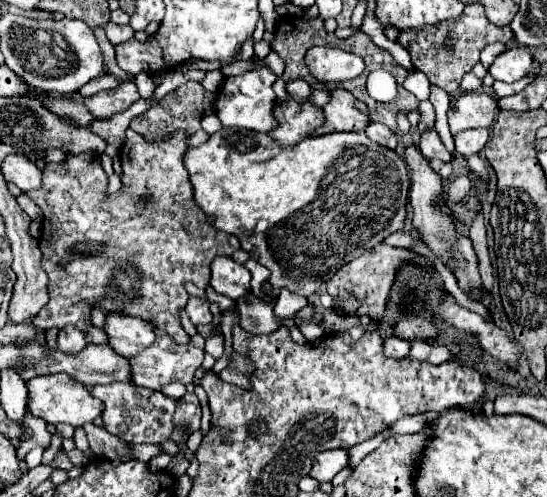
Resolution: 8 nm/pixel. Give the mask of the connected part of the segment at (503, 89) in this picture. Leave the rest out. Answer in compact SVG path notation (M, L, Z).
M525 76L523 80L513 82L513 84L505 84L505 82L497 82L497 80L495 80L495 82L493 82L493 90L495 90L497 98L503 98L503 96L511 96L511 94L521 92L529 82L531 82L531 76Z

